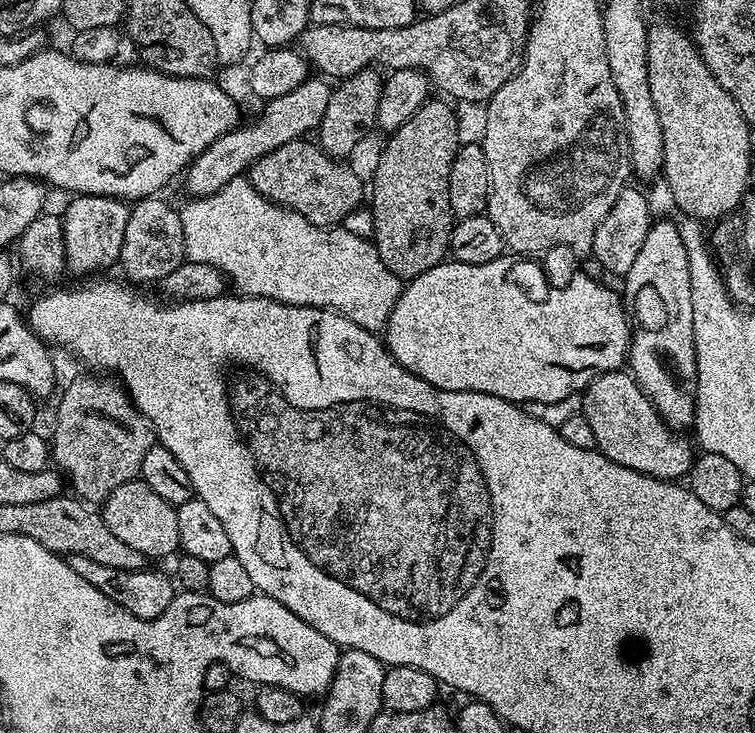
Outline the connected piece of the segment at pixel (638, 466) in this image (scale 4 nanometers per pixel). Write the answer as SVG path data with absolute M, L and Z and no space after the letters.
M627 371L604 372L588 384L582 395L583 414L594 430L596 448L605 458L656 480L676 482L691 472L694 451L684 437L687 435L664 423L664 419L656 413L652 400Z

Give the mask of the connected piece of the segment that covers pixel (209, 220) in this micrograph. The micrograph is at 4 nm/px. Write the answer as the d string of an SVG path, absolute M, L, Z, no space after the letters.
M247 178L226 182L226 186L212 196L202 196L188 203L192 204L179 209L185 257L214 266L224 273L239 295L257 296L307 308L330 308L368 332L379 333L388 323L388 315L400 297L402 281L399 276L386 270L386 262L382 262L376 251L360 252L366 246L363 239L348 233L341 226L319 228L306 222L302 214L283 208L258 194Z

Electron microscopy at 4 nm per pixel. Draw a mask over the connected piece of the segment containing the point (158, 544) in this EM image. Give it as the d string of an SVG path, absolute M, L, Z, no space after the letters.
M139 478L122 482L122 486L118 486L118 490L114 490L114 494L110 494L102 502L102 515L106 526L110 526L114 533L114 538L119 538L126 542L126 546L139 550L146 558L171 557L180 548L176 510L177 505L154 494L154 490L150 490L150 486L146 486L146 482Z

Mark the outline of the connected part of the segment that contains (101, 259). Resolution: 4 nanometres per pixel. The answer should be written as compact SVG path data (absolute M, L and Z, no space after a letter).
M73 195L68 209L62 212L64 222L64 262L67 271L76 276L91 277L99 268L117 263L122 250L122 234L126 234L129 205L113 196Z

